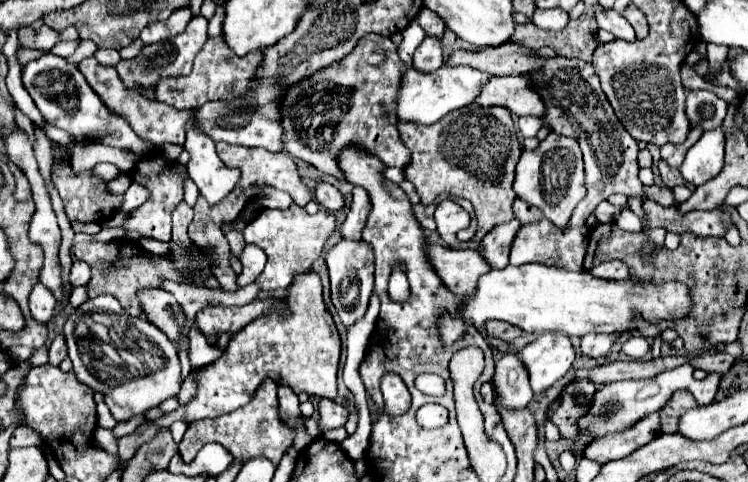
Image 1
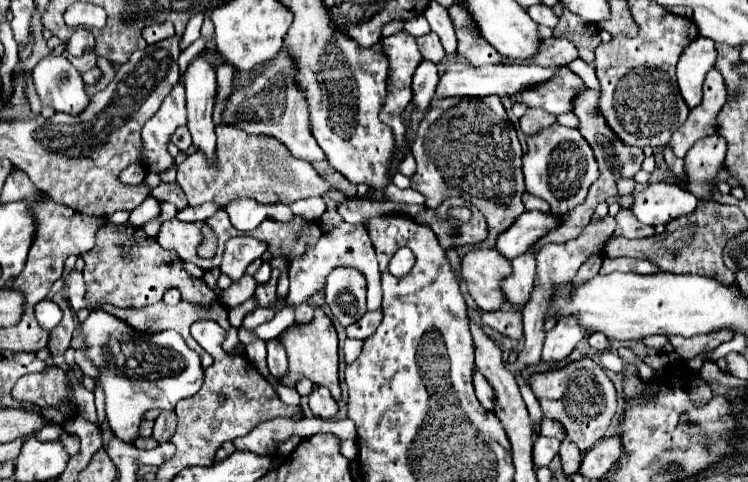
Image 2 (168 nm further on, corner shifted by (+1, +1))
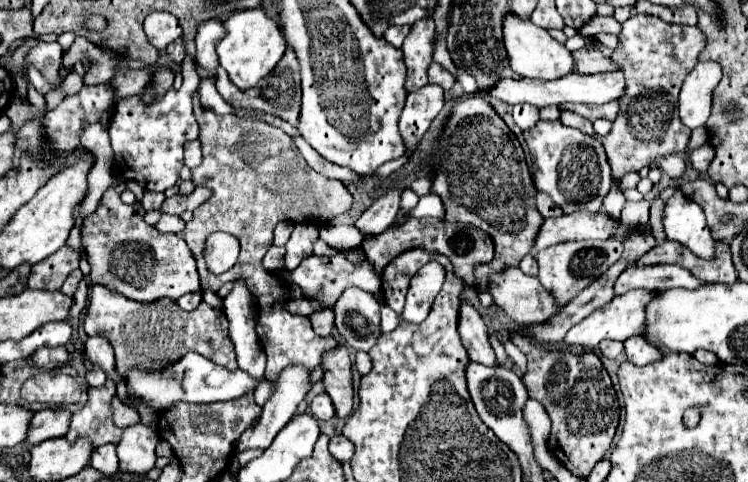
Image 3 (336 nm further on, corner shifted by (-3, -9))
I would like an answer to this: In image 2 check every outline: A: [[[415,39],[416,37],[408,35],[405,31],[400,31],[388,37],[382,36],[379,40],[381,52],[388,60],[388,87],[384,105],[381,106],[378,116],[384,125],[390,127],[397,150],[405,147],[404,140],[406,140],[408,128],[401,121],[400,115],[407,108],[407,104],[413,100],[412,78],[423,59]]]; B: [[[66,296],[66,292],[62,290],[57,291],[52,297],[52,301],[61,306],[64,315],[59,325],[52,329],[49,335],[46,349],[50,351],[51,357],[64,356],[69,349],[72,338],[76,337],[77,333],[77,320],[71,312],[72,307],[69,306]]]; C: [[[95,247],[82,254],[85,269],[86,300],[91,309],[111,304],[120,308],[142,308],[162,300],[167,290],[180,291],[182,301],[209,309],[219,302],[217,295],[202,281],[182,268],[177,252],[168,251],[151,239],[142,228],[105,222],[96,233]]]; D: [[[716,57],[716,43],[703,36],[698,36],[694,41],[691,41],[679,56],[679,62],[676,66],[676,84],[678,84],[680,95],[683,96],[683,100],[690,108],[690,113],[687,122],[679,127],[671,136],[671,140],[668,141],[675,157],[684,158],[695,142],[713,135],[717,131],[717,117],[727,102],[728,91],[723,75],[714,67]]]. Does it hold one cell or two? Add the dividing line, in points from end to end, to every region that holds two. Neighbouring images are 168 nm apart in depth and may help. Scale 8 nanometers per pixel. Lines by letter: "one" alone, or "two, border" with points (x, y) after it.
A: one
B: one
C: one
D: two, border (713, 65), (705, 74), (702, 82), (701, 99), (694, 107), (690, 108)

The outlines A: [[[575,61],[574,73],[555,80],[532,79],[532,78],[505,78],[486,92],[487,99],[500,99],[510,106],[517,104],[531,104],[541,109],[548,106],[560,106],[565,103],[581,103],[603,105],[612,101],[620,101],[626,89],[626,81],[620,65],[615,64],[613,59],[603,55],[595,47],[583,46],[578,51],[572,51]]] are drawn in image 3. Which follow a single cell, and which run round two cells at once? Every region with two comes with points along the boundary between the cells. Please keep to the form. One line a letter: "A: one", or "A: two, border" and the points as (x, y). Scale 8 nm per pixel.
A: two, border (619, 70), (594, 73), (574, 72)

